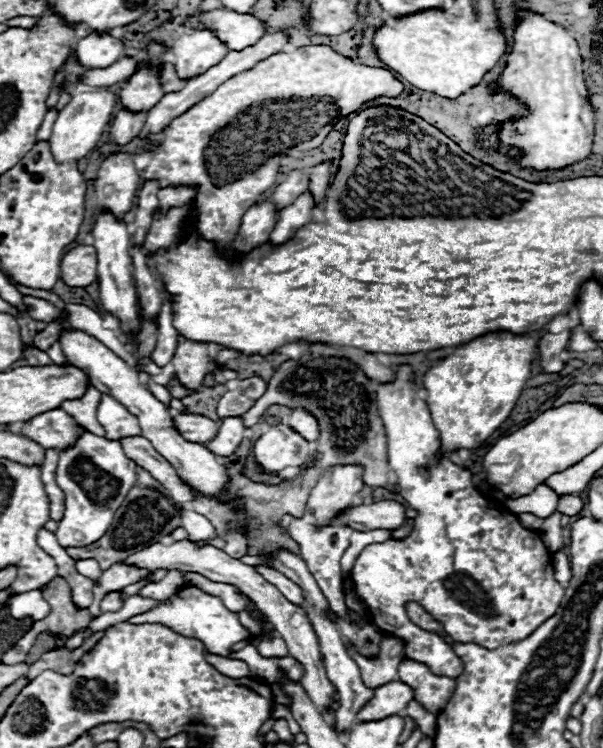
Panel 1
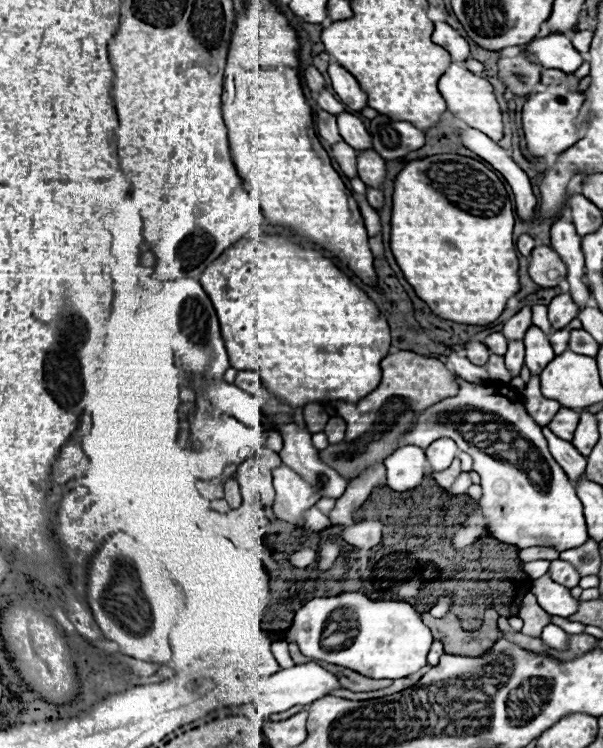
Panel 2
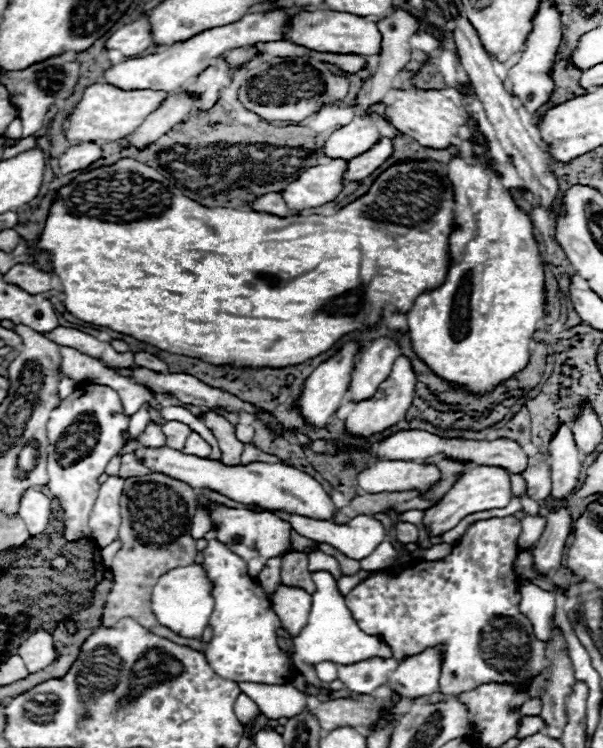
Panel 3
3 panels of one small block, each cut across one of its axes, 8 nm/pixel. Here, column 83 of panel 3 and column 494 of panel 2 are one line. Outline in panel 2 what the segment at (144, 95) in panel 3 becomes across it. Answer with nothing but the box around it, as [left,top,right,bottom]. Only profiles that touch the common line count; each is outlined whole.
[438,62,504,142]

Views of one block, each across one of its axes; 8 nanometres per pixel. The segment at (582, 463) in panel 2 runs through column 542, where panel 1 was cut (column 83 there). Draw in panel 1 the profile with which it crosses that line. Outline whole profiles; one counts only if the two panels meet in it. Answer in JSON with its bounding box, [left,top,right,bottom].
[22,408,84,450]

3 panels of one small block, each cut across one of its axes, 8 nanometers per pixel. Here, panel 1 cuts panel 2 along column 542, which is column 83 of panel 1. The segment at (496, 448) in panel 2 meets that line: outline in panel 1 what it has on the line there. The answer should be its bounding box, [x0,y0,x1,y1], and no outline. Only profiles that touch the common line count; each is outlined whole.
[54,432,138,548]

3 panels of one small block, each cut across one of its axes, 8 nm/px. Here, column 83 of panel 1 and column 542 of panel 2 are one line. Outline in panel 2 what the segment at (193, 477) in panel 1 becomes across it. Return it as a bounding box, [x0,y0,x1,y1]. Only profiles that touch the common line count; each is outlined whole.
[524,326,554,374]

